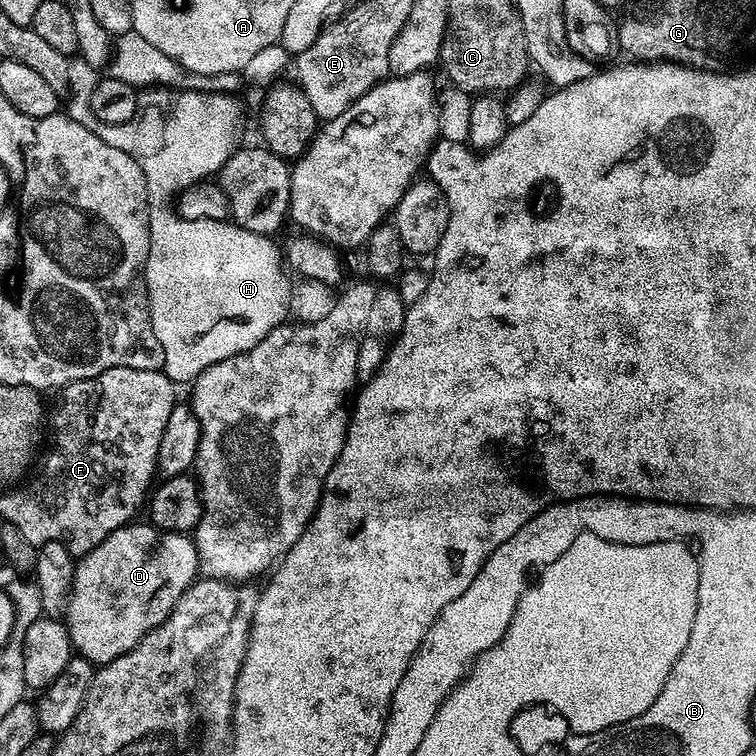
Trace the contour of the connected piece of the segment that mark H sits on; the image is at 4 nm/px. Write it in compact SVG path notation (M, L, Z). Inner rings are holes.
M149 207L148 225L150 226L150 250L148 251L146 266L144 267L142 287L148 297L152 329L158 338L158 342L162 342L162 354L164 355L162 371L172 381L181 382L180 380L185 380L185 382L191 382L195 380L201 372L206 371L210 366L214 366L214 362L222 362L226 358L237 356L246 350L250 350L258 342L262 342L262 338L266 338L266 334L270 334L270 330L274 330L289 319L288 297L290 295L290 280L284 277L286 264L282 259L281 249L280 252L276 249L275 243L277 241L273 237L259 236L250 230L239 228L228 220L184 220L177 216L171 207Z

